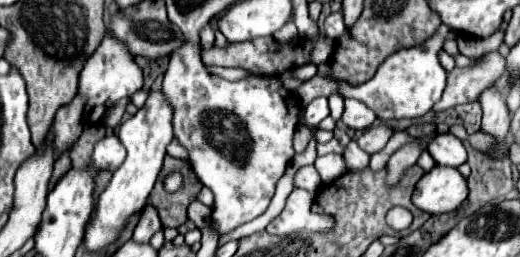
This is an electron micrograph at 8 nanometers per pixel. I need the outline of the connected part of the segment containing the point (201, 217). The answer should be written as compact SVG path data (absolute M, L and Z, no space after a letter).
M192 202L190 206L188 206L188 220L192 220L194 224L196 224L196 228L206 228L206 226L210 226L210 208L208 206L204 206L202 202Z

